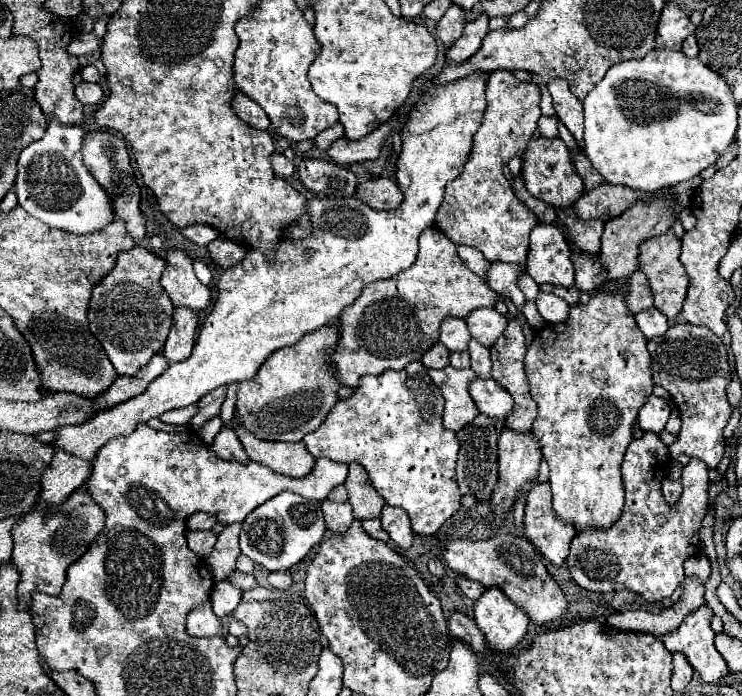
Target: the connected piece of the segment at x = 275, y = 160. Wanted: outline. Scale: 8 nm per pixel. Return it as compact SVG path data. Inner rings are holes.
M275 152L273 158L271 158L271 164L273 164L275 174L281 176L281 178L287 178L287 176L293 174L293 162L287 160L283 154L277 154L277 152Z

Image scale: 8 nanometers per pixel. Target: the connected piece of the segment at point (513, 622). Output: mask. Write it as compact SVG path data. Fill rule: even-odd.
M487 588L475 602L475 624L495 652L509 652L527 632L529 616L497 588Z

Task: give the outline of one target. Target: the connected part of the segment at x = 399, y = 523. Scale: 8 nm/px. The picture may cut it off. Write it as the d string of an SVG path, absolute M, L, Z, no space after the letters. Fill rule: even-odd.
M385 506L383 514L381 514L381 524L383 524L383 530L391 536L391 540L399 548L409 548L413 544L413 530L411 530L411 522L409 522L405 510Z

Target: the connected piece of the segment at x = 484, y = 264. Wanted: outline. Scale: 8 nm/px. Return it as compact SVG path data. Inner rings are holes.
M459 246L457 250L459 250L459 258L469 266L469 270L473 270L481 278L485 278L485 270L491 266L491 262L487 262L487 258L477 248Z

